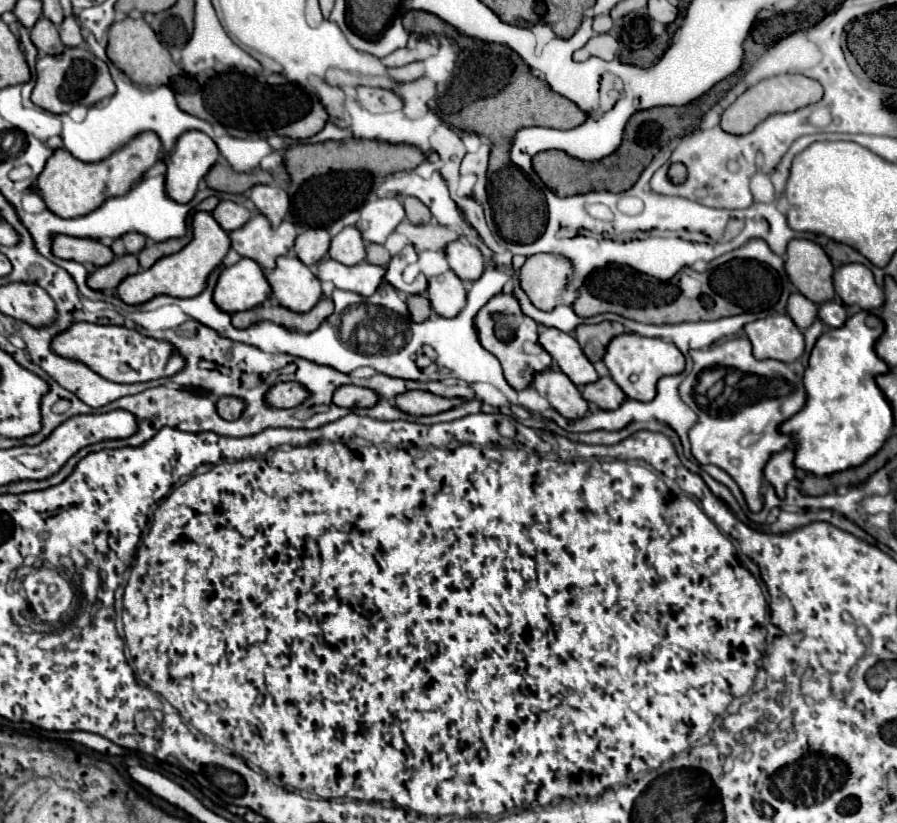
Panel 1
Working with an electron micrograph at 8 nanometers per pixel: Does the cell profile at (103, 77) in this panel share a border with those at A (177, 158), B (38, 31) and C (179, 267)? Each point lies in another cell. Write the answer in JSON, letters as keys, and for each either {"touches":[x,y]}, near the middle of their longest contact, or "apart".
{"A":"apart","B":{"touches":[53,54]},"C":"apart"}

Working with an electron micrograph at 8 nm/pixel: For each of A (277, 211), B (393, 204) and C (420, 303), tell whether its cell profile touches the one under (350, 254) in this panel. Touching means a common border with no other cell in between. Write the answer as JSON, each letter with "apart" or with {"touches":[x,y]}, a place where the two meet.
{"A":"apart","B":{"touches":[360,233]},"C":"apart"}

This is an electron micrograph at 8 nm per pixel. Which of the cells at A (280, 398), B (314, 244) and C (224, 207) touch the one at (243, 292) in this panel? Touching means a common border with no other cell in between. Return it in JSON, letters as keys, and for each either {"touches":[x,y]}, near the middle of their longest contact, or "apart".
{"A":"apart","B":"apart","C":"apart"}

